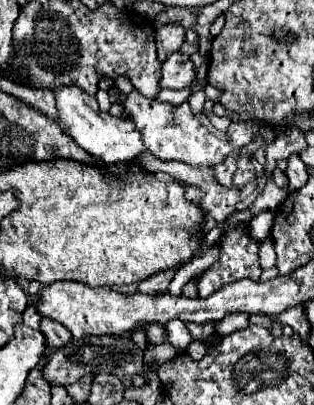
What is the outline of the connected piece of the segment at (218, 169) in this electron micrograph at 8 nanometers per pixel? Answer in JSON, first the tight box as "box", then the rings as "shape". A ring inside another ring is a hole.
{"box":[213,154,236,186],"shape":[[[233,154],[227,158],[227,162],[219,164],[219,166],[213,166],[213,174],[215,174],[215,180],[221,184],[221,186],[233,186],[233,172],[236,172],[236,159]]]}

